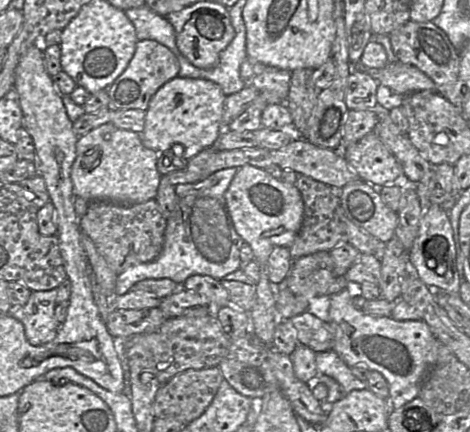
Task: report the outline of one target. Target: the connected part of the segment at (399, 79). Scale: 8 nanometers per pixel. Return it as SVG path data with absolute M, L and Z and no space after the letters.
M396 61L378 69L368 68L361 62L354 65L354 71L369 74L379 84L387 86L391 91L403 97L421 90L436 92L432 79L410 64Z

